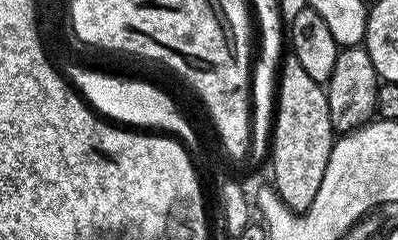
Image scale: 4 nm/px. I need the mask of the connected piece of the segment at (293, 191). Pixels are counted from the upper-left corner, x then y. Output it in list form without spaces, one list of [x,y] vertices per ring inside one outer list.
[[[288,54],[279,77],[275,130],[271,136],[269,156],[269,168],[275,178],[273,186],[286,207],[297,205],[299,211],[304,211],[313,205],[313,197],[317,197],[317,189],[321,189],[321,177],[325,177],[325,165],[329,165],[329,153],[336,138],[324,84],[313,81],[313,77],[301,69],[301,61]]]

